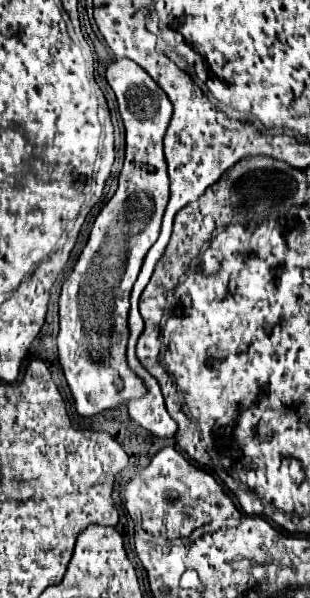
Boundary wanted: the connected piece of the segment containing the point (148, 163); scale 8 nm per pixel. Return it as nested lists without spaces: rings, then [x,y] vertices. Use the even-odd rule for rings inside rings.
[[[127,58],[115,60],[107,68],[105,78],[117,96],[125,126],[125,164],[119,174],[119,188],[95,218],[87,246],[65,280],[59,298],[59,362],[81,416],[117,408],[145,394],[145,384],[129,370],[125,360],[129,294],[147,250],[159,236],[161,218],[169,202],[169,178],[163,154],[163,136],[171,120],[167,94],[139,64]]]

